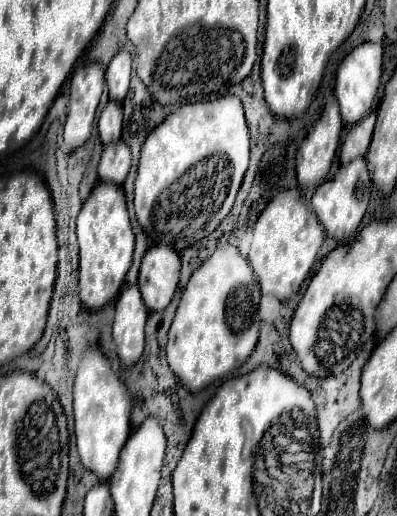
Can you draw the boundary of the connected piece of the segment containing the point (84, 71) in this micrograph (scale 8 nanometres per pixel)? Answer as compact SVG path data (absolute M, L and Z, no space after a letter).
M100 64L82 66L72 74L70 104L64 124L64 142L70 150L80 148L90 138L102 88L104 68Z

